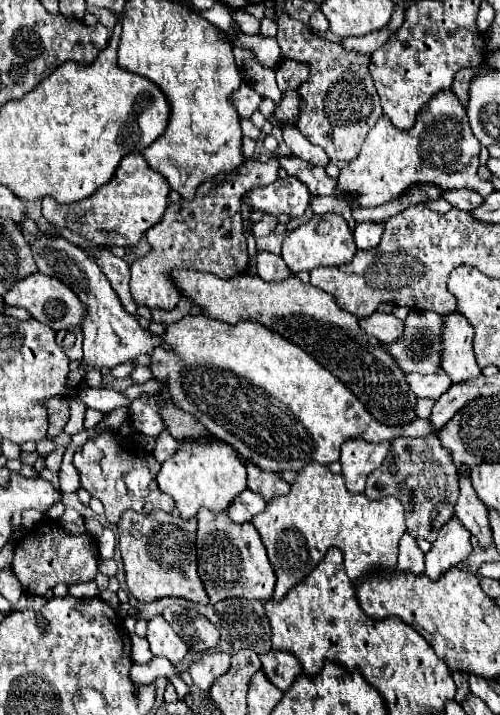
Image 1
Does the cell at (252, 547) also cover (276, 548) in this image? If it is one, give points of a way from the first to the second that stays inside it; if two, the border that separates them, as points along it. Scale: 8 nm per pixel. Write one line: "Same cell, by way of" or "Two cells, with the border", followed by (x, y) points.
Two cells, with the border (251, 522), (257, 528), (257, 531), (261, 536), (264, 548), (267, 550), (268, 560), (271, 562), (273, 571), (275, 572), (276, 583), (271, 600)

